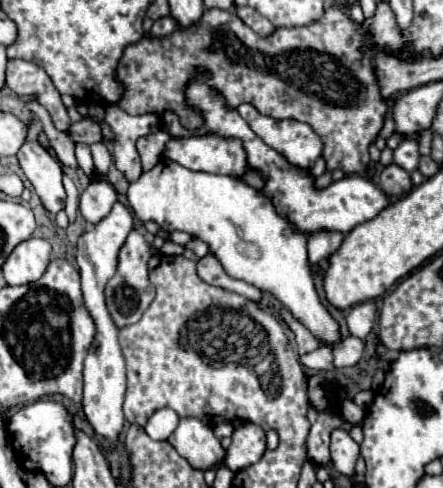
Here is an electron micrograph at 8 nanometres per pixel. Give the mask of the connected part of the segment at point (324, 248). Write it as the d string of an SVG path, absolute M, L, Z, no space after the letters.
M318 230L308 236L308 260L312 270L318 268L318 262L326 260L338 246L342 244L344 234L342 232L332 232L332 230Z

